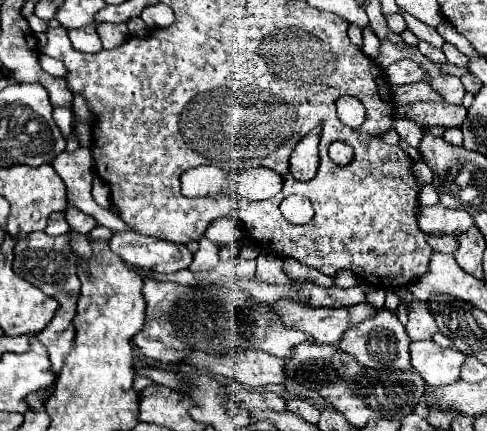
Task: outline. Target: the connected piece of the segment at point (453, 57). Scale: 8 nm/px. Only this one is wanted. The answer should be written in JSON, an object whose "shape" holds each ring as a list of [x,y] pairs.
{"shape":[[[445,42],[441,51],[445,53],[445,57],[447,57],[447,61],[449,61],[451,65],[457,65],[457,67],[463,67],[463,69],[469,67],[469,59],[467,59],[463,53],[459,53],[451,43]]]}

